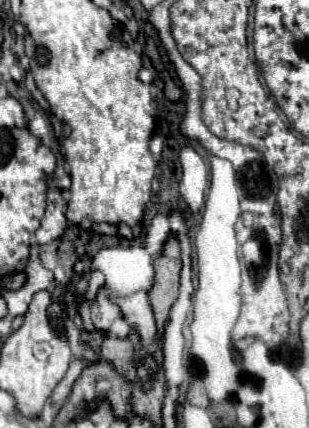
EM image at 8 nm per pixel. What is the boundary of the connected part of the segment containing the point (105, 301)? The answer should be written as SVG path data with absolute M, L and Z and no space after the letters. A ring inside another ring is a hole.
M101 287L99 293L97 293L97 299L95 299L93 305L91 305L91 321L93 321L95 329L97 329L97 331L109 331L111 323L113 323L115 319L119 319L119 317L121 317L119 305L113 303L113 301L107 297L105 289Z

